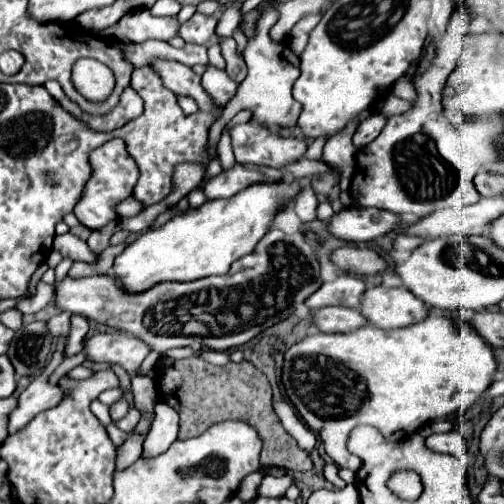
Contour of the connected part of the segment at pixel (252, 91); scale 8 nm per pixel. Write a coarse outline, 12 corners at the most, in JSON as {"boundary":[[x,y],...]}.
{"boundary":[[272,1],[248,41],[248,77],[210,127],[208,147],[242,109],[264,127],[294,127],[302,107],[292,87],[300,59],[268,29]]}

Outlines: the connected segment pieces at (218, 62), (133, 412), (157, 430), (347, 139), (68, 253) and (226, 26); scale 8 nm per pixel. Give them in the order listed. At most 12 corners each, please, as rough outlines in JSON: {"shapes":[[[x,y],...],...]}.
{"shapes":[[[218,43],[208,48],[209,63],[225,69],[225,60]],[[132,407],[124,419],[116,421],[124,433],[132,433],[140,411]],[[158,403],[144,453],[164,453],[178,435],[176,411]],[[368,107],[356,123],[332,135],[324,145],[324,161],[338,177],[350,177],[354,167],[352,135],[360,121],[380,111]],[[72,233],[54,237],[54,251],[74,261],[94,261],[86,241]],[[236,1],[220,13],[218,37],[230,37],[242,21]]]}

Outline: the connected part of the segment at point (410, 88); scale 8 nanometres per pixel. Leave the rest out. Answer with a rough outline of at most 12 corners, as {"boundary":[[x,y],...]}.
{"boundary":[[396,81],[392,95],[414,101],[416,89],[410,81]]}

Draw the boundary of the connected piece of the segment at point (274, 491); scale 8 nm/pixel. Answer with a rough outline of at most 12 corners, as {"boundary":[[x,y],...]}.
{"boundary":[[266,475],[258,487],[260,497],[280,497],[294,483],[292,475]]}

